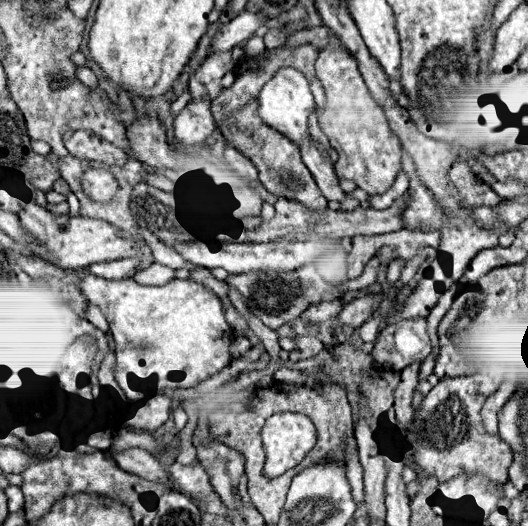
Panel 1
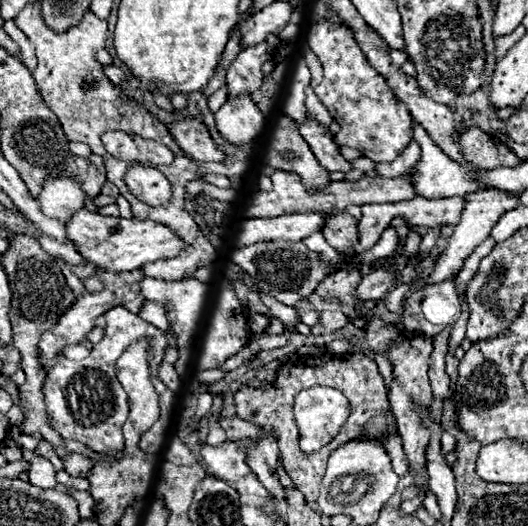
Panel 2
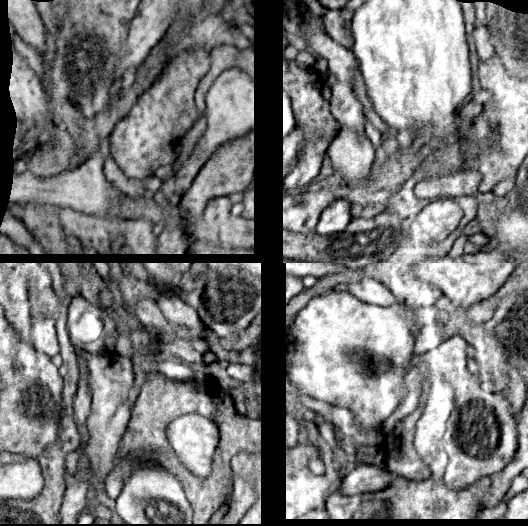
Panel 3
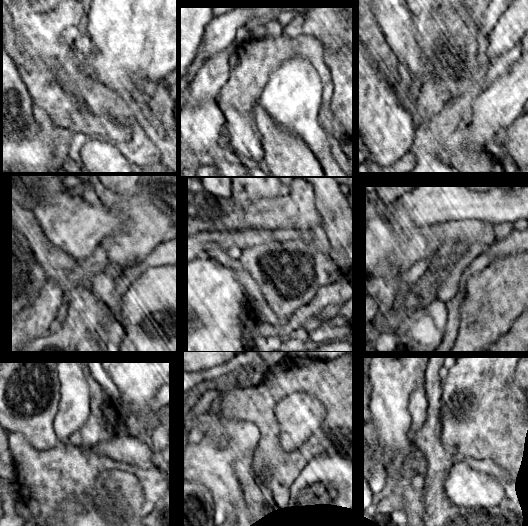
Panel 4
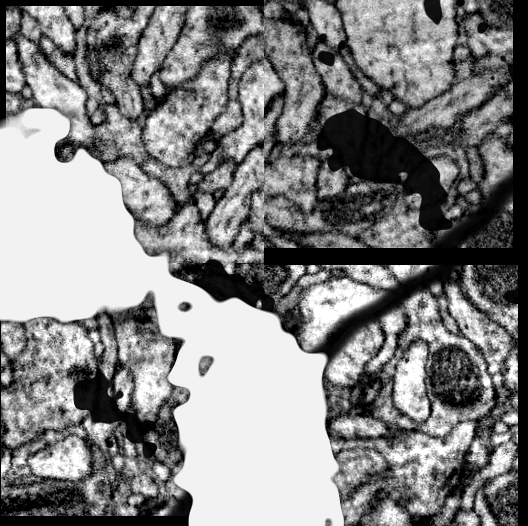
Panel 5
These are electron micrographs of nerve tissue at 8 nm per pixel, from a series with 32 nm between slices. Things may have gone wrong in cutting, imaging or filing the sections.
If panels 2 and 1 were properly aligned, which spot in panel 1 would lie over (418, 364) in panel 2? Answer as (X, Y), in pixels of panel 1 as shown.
(386, 396)

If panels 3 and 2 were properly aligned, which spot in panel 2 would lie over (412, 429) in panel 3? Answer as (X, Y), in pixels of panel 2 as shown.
(161, 403)

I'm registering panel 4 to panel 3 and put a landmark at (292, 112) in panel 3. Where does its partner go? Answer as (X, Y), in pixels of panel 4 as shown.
(264, 86)

